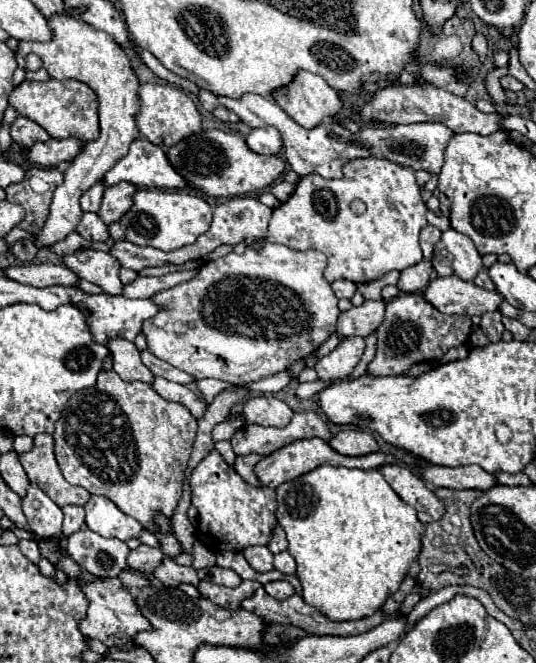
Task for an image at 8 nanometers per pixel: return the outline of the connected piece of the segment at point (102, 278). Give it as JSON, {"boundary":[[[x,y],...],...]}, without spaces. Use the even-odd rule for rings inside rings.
{"boundary":[[[79,249],[77,253],[69,253],[63,257],[63,263],[81,275],[81,279],[99,285],[109,295],[119,295],[123,285],[119,281],[119,261],[105,251],[93,249]]]}

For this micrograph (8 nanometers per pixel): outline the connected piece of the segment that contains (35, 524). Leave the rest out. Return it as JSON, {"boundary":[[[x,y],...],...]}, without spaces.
{"boundary":[[[37,485],[27,489],[27,495],[23,497],[23,513],[35,535],[51,537],[61,533],[63,513]]]}

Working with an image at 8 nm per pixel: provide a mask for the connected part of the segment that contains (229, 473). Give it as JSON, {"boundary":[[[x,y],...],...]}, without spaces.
{"boundary":[[[215,449],[191,471],[189,487],[191,503],[199,511],[199,539],[211,547],[213,553],[243,551],[249,545],[269,545],[277,527],[277,501],[273,489],[249,485]]]}

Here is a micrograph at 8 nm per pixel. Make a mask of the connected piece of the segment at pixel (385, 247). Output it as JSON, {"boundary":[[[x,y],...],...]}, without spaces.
{"boundary":[[[367,157],[347,163],[343,173],[345,173],[343,179],[323,179],[319,175],[301,177],[293,195],[279,209],[273,211],[267,241],[281,243],[295,251],[317,249],[325,253],[327,255],[325,279],[331,283],[337,279],[365,283],[379,279],[393,269],[403,271],[407,267],[421,263],[423,253],[419,247],[419,231],[427,225],[425,219],[427,207],[421,201],[413,169],[395,165],[385,159]]]}

